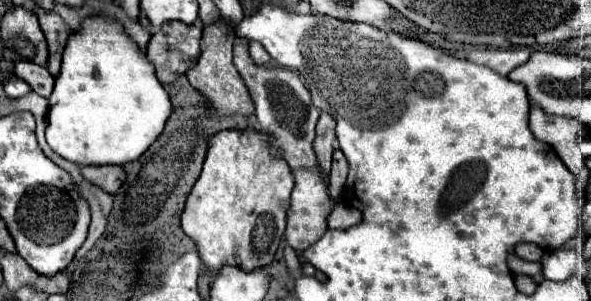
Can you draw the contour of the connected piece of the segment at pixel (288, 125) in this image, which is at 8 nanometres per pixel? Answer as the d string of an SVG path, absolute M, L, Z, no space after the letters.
M248 39L234 41L234 65L238 67L238 73L242 75L254 99L260 129L274 135L274 141L272 141L274 151L282 153L282 157L292 169L312 169L316 165L316 157L312 149L314 127L316 127L320 109L312 105L312 97L306 85L300 81L298 75L294 75L288 69L280 69L280 67L268 69L268 67L256 65L248 55Z

